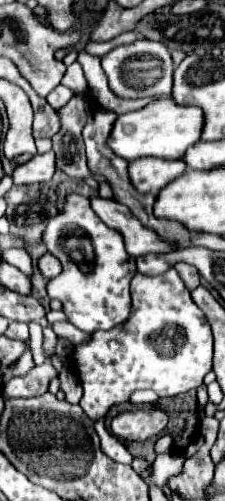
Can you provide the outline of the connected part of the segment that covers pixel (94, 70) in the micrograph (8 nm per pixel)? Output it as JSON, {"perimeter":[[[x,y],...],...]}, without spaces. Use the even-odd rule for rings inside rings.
{"perimeter":[[[80,50],[78,54],[78,64],[84,68],[88,86],[92,88],[94,96],[98,98],[98,102],[106,108],[106,110],[114,110],[116,114],[124,114],[128,110],[138,110],[142,108],[148,100],[122,100],[118,96],[112,94],[112,90],[108,88],[108,80],[106,74],[100,66],[100,56],[92,56],[84,50]]]}

